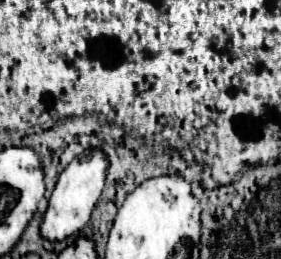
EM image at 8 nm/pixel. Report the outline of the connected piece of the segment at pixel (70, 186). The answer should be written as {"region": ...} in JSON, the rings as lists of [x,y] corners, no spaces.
{"region":[[[86,149],[60,173],[60,179],[52,191],[52,197],[48,201],[48,209],[46,209],[44,221],[42,221],[42,235],[46,239],[62,241],[62,239],[70,237],[72,233],[80,231],[90,221],[90,213],[94,211],[94,207],[102,195],[108,167],[110,167],[110,163],[102,149]]]}

